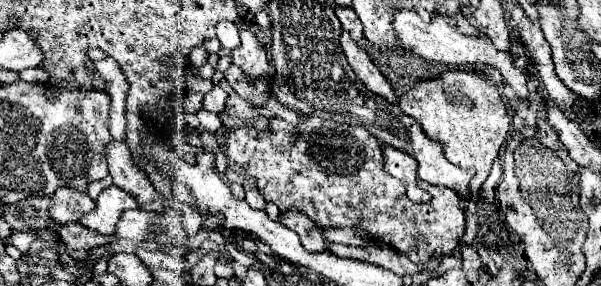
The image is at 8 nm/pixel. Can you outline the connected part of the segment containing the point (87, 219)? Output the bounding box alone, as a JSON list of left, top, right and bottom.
[80,185,140,235]

